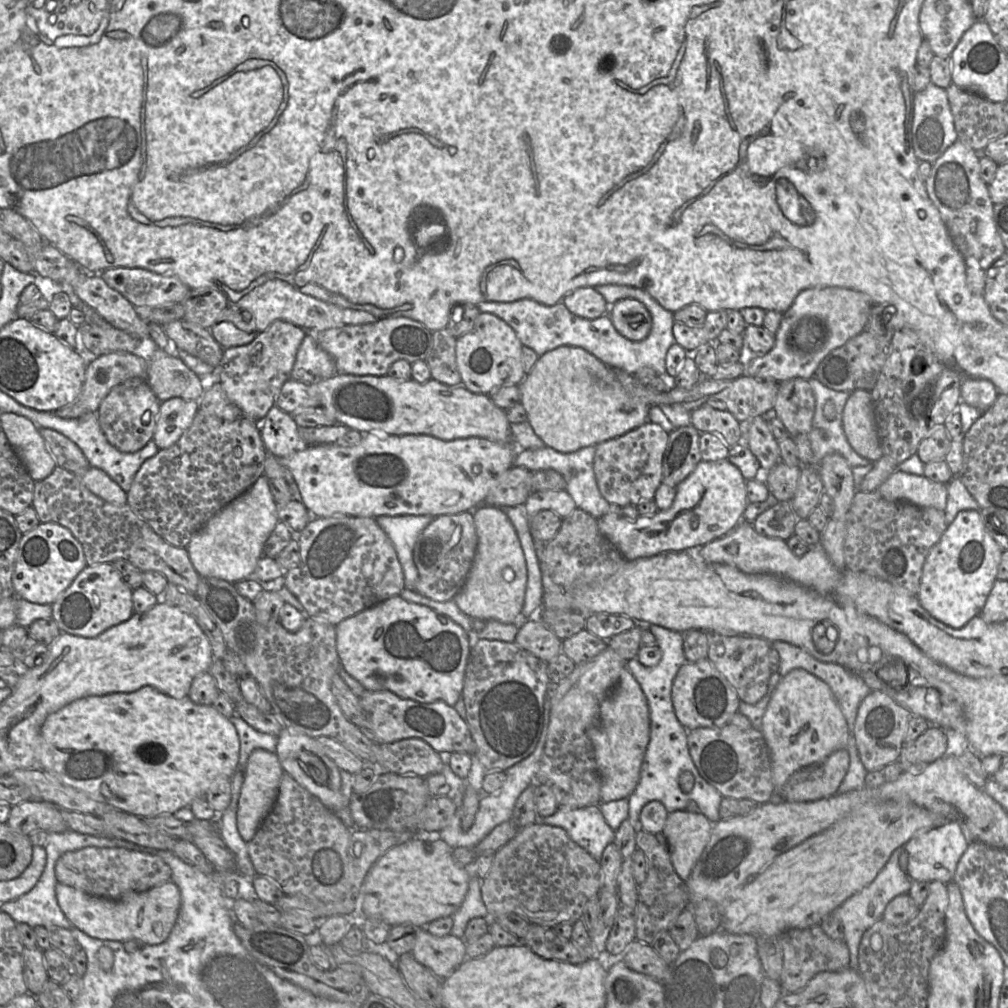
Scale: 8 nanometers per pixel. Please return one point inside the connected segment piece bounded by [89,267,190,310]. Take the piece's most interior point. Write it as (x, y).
(144, 289)

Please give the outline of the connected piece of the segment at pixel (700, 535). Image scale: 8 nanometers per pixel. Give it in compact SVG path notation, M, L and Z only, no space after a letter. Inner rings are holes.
M727 459L701 460L694 471L676 487L670 508L652 516L640 515L635 520L606 513L597 519L600 532L627 561L651 557L665 552L678 552L707 543L730 533L742 520L748 504L746 480L740 470Z

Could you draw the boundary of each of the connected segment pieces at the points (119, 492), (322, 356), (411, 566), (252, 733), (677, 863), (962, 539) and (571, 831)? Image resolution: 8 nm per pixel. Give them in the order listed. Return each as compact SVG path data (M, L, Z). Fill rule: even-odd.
M90 467L77 476L88 490L104 501L116 506L127 503L127 493L103 470Z
M307 332L298 349L291 379L311 385L336 374L338 371L334 359Z
M430 515L379 516L375 520L392 542L401 564L405 588L415 591L418 571L413 549L421 532L434 519Z
M237 714L233 715L230 720L239 736L240 754L237 770L245 771L247 760L255 749L276 752L278 737L255 730Z
M678 810L669 813L662 831L673 867L687 882L711 836L713 823L701 812Z
M959 511L924 561L917 593L920 605L943 624L963 627L980 614L997 580L1002 553L1003 549L987 531L980 511Z
M598 805L576 809L559 807L554 814L537 821L564 829L572 841L599 862L606 846L615 839L615 831L607 824Z

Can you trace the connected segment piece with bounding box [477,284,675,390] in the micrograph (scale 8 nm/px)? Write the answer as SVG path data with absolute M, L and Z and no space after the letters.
M600 284L592 287L595 287L609 305L625 298L642 302L652 317L648 336L641 341L631 341L616 330L609 315L586 319L570 312L561 301L555 304L543 304L533 299L520 299L511 302L483 302L477 304L477 307L480 312L492 313L504 320L514 330L521 343L533 349L539 356L560 346L581 347L611 368L632 375L642 367L651 367L666 383L667 390L674 388L673 377L666 371L666 355L671 345L675 343L673 313L640 288L621 284Z

